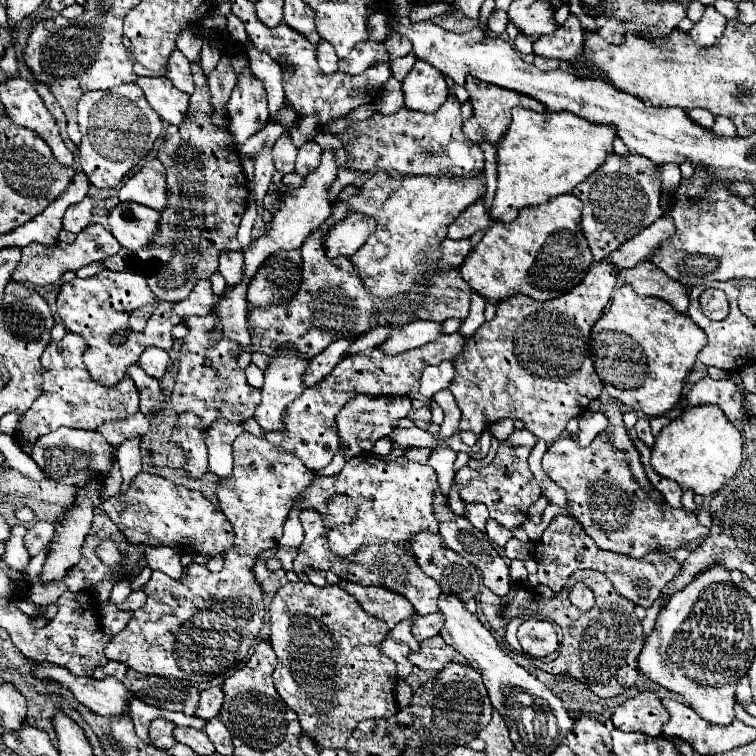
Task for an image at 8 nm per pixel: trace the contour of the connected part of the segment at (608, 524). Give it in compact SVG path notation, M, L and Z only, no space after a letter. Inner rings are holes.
M603 432L587 448L579 448L575 436L557 438L543 456L543 470L565 490L571 516L581 520L585 532L601 550L643 558L657 546L665 550L683 548L687 542L705 538L709 532L693 512L663 508L655 500L657 494L647 496L635 482L625 462L625 452L617 450Z

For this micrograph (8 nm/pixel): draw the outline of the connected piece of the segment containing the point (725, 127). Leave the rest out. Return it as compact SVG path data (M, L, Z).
M725 116L715 118L715 124L713 124L711 132L715 132L715 136L737 136L735 124L731 124L731 120L727 120Z

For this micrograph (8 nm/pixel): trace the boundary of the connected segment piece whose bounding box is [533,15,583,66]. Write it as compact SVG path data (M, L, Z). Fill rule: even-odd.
M571 15L555 34L537 38L533 42L533 54L545 58L559 58L577 66L579 58L583 56L583 28L577 16ZM570 20L571 24L567 24Z

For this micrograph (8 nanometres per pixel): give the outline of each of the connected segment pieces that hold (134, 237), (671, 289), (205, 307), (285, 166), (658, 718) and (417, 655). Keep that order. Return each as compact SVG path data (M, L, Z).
M121 202L109 210L109 232L123 248L139 250L151 244L153 234L159 230L159 212L143 208L141 204Z
M649 260L639 262L629 270L621 270L619 280L625 284L631 284L633 290L639 292L639 296L655 296L669 302L675 310L687 312L687 306L689 306L687 290L675 280L671 280L663 270L659 270Z
M199 280L185 300L173 304L173 312L181 318L185 318L185 316L205 316L213 310L213 304L215 304L215 296L213 296L213 290L211 290L211 282Z
M287 128L287 132L283 132L283 136L273 146L273 162L275 162L275 168L279 172L283 172L283 174L295 172L295 158L297 158L297 146L291 142L289 128Z
M641 692L635 698L623 702L611 718L617 730L639 732L647 736L661 736L661 728L667 720L669 714L655 692Z
M433 636L427 638L419 644L419 652L413 652L409 656L411 664L421 668L421 670L433 670L433 672L441 672L449 662L461 662L467 664L467 660L463 660L463 654L455 652L455 648L451 648L449 644L443 642L441 636Z

